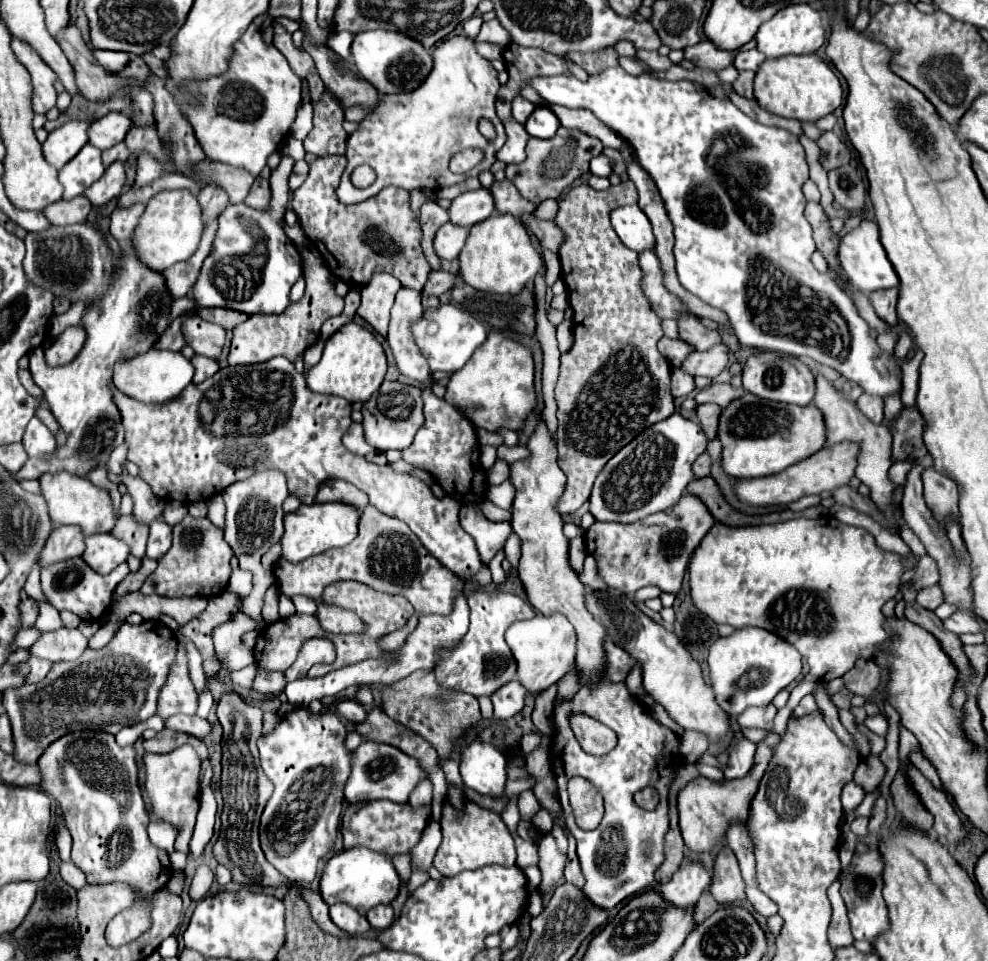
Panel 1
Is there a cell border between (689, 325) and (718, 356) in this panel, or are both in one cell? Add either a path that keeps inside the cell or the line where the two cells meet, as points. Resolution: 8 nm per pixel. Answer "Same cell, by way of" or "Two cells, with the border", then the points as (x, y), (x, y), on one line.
Two cells, with the border (693, 350), (704, 352), (710, 350), (712, 347), (715, 347), (716, 345), (723, 344)

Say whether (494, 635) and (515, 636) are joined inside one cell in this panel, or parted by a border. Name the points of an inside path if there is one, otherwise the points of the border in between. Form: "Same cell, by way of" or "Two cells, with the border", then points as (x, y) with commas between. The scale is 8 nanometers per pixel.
Two cells, with the border (517, 680), (517, 663), (510, 647), (506, 643), (505, 634), (510, 625), (513, 625), (516, 621), (533, 619), (537, 612)

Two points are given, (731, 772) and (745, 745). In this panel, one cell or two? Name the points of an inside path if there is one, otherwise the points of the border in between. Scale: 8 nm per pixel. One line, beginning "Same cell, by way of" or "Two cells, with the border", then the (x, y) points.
Same cell, by way of (741, 771)

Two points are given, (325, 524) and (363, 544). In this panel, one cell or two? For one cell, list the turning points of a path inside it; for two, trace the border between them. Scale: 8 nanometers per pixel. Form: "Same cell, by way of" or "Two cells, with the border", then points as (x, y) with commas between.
Two cells, with the border (281, 558), (287, 559), (292, 563), (299, 563), (310, 557), (321, 555), (330, 549), (345, 547), (358, 535), (359, 518), (362, 516), (362, 510)

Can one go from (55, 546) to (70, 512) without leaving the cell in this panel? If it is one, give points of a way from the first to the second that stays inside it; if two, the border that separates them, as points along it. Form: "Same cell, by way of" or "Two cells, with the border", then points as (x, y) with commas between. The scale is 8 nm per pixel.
Two cells, with the border (55, 526), (79, 525), (79, 528), (82, 528), (82, 531), (87, 536)

